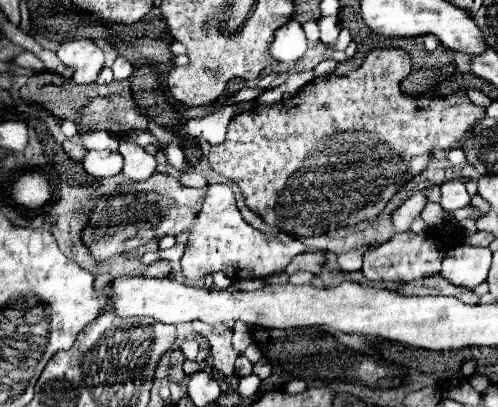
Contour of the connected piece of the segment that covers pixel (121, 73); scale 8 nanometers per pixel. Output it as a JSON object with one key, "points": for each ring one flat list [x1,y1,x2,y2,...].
{"points":[[118,56,111,67,115,80,124,80,133,73,133,66,122,56]]}

